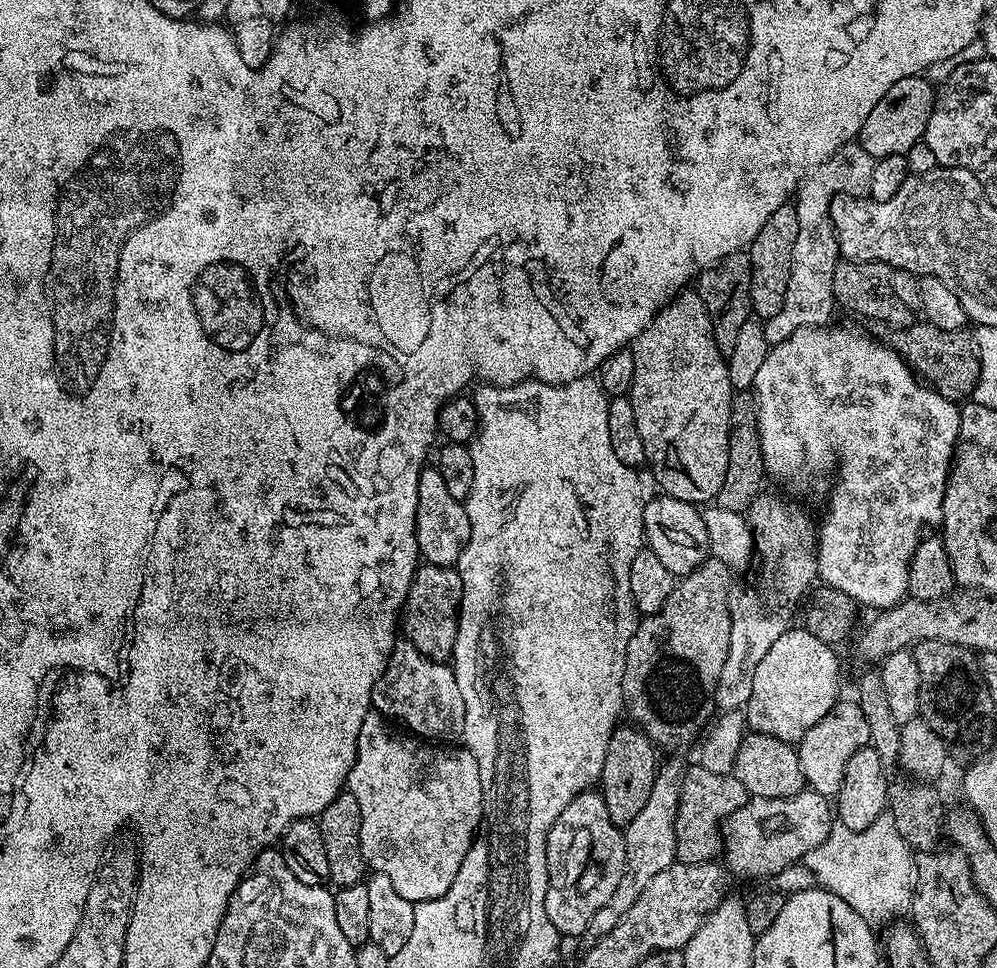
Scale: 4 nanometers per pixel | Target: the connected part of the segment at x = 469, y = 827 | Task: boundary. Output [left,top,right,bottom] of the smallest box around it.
[346,711,484,905]

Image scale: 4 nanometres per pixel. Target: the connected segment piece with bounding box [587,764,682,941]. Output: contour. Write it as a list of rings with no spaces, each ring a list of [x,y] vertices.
[[[668,764],[656,773],[654,790],[650,790],[650,798],[646,798],[646,806],[642,806],[638,818],[623,829],[626,862],[622,882],[618,882],[618,890],[610,894],[610,902],[590,918],[587,935],[593,941],[602,938],[621,921],[622,916],[630,910],[630,906],[638,901],[642,890],[649,881],[657,877],[662,870],[677,861],[676,859],[676,811],[680,808],[680,786],[682,783],[682,768],[676,764]]]

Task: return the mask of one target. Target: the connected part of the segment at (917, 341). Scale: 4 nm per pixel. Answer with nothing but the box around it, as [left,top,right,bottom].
[890,322,980,402]

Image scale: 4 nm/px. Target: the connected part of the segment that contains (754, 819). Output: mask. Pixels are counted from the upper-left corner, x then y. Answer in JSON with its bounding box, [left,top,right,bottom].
[722,790,834,880]

